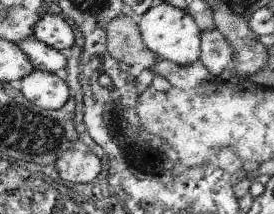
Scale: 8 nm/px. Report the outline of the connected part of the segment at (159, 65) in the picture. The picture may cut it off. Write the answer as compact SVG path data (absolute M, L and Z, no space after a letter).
M158 60L151 70L155 75L165 77L173 88L198 88L203 82L215 79L199 61L190 66L180 66L169 60Z

